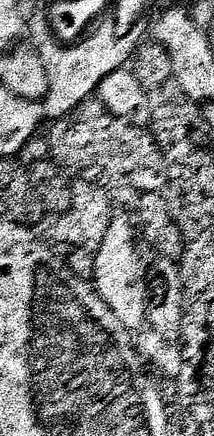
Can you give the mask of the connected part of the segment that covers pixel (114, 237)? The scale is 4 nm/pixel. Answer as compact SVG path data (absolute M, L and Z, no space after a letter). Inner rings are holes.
M113 213L107 221L104 238L96 248L98 252L94 260L94 280L92 279L96 293L131 334L136 334L141 327L145 327L147 314L146 272L136 248L136 238L138 242L138 228L133 217Z

